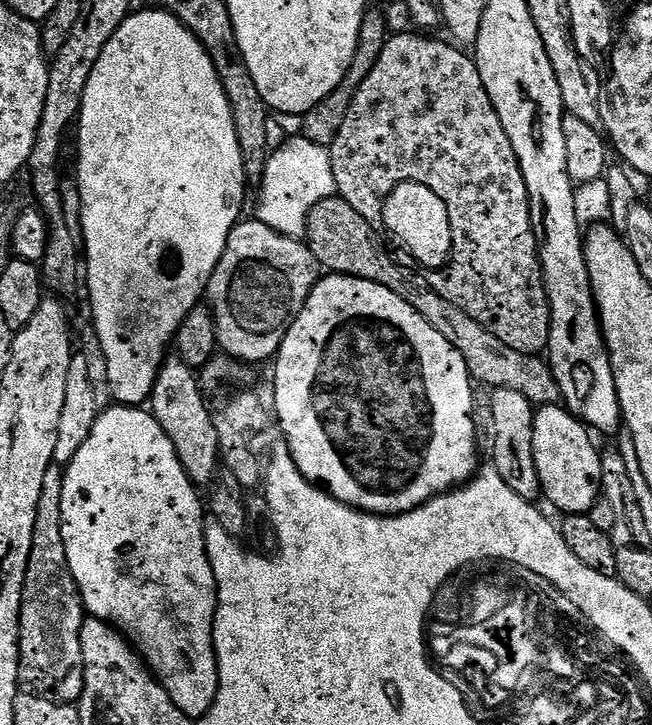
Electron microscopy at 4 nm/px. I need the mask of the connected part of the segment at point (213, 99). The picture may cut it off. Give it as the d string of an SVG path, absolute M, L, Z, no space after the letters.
M145 7L143 11L133 11L124 19L122 26L118 26L114 38L106 42L102 58L98 58L98 63L90 74L90 82L86 82L86 94L82 98L78 117L80 157L76 160L74 173L76 185L82 194L82 256L86 261L86 288L88 284L88 296L92 299L91 323L102 342L102 350L106 350L110 390L113 401L120 406L140 406L151 397L160 368L173 347L176 331L180 329L186 314L190 314L190 310L197 308L205 299L208 280L226 250L230 234L242 219L240 211L244 208L244 184L246 185L242 150L238 146L230 102L218 78L218 70L214 70L210 54L202 46L202 42L198 42L195 34L174 14L150 7Z

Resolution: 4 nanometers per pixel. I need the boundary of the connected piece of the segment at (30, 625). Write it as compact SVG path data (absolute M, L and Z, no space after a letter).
M53 466L46 470L46 479L42 481L42 498L38 498L38 514L34 518L34 538L30 546L30 558L26 566L26 582L22 590L22 606L20 607L20 683L30 686L33 693L47 696L49 700L59 700L62 704L79 701L84 689L84 663L82 662L82 626L86 619L84 599L80 597L78 586L74 582L74 574L70 574L70 562L66 562L66 542L62 542L62 486L64 485L64 468Z

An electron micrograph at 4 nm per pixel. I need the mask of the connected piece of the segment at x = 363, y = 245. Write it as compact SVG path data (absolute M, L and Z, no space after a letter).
M335 195L320 200L310 210L306 243L321 269L337 276L353 276L366 282L378 282L378 286L394 290L394 294L414 306L414 310L418 310L418 314L422 314L422 318L426 318L426 322L430 322L430 326L434 326L434 330L438 330L438 334L442 334L446 342L450 342L450 346L462 354L468 372L477 385L485 384L488 390L518 390L518 394L525 396L533 406L561 403L558 384L543 355L527 356L518 350L510 350L506 342L498 342L498 338L474 322L470 314L446 302L446 298L442 298L429 286L427 279L415 280L410 273L403 272L384 249L376 231L373 224L366 222L366 218L362 218L362 214L350 206L350 202Z

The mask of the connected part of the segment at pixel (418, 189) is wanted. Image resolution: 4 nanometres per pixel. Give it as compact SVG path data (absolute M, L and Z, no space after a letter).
M400 183L383 204L383 227L396 236L428 272L440 271L451 260L453 234L445 202L421 183Z

